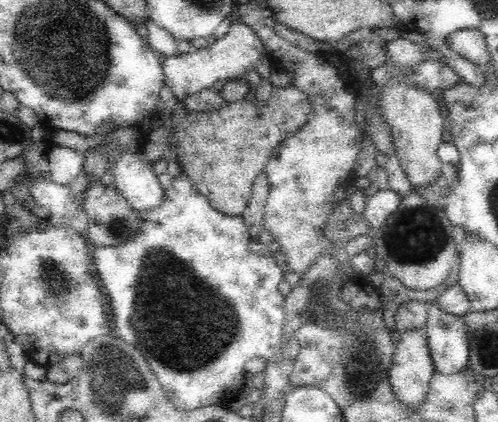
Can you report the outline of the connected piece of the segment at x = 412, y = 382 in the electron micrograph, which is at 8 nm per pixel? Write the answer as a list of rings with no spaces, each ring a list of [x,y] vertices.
[[[426,325],[421,329],[397,334],[396,350],[388,371],[388,378],[396,398],[405,405],[417,405],[427,397],[429,381],[436,371],[427,342]]]

